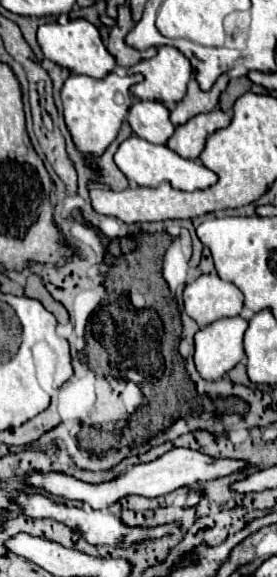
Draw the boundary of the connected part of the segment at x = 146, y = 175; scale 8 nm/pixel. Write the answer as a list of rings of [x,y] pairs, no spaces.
[[[130,136],[120,144],[118,152],[114,154],[114,162],[130,182],[134,180],[138,186],[146,186],[146,188],[156,188],[166,182],[176,190],[194,192],[194,190],[206,190],[218,182],[218,176],[212,170],[208,170],[204,164],[196,160],[186,160],[176,152],[172,152],[168,146],[150,144],[138,136]]]

